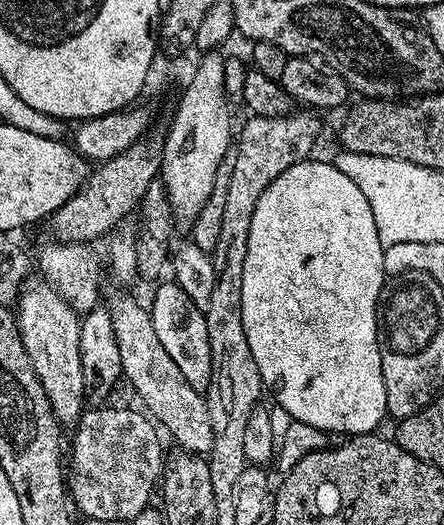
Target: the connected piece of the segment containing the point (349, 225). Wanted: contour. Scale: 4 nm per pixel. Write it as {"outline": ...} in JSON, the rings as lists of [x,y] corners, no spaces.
{"outline":[[[306,161],[291,165],[259,197],[255,205],[255,213],[251,217],[249,236],[247,237],[247,253],[243,257],[243,285],[241,286],[241,316],[243,317],[243,333],[247,333],[247,345],[251,345],[251,357],[255,357],[255,365],[261,374],[261,382],[266,388],[273,390],[276,406],[287,409],[294,420],[313,425],[326,433],[338,431],[341,437],[368,435],[376,429],[379,421],[386,417],[387,389],[383,385],[381,372],[381,345],[379,342],[379,324],[377,321],[377,305],[382,291],[387,286],[387,276],[383,257],[385,248],[379,241],[379,233],[375,229],[375,217],[371,213],[371,205],[367,205],[367,197],[359,190],[359,185],[346,177],[332,162],[313,163]]]}

